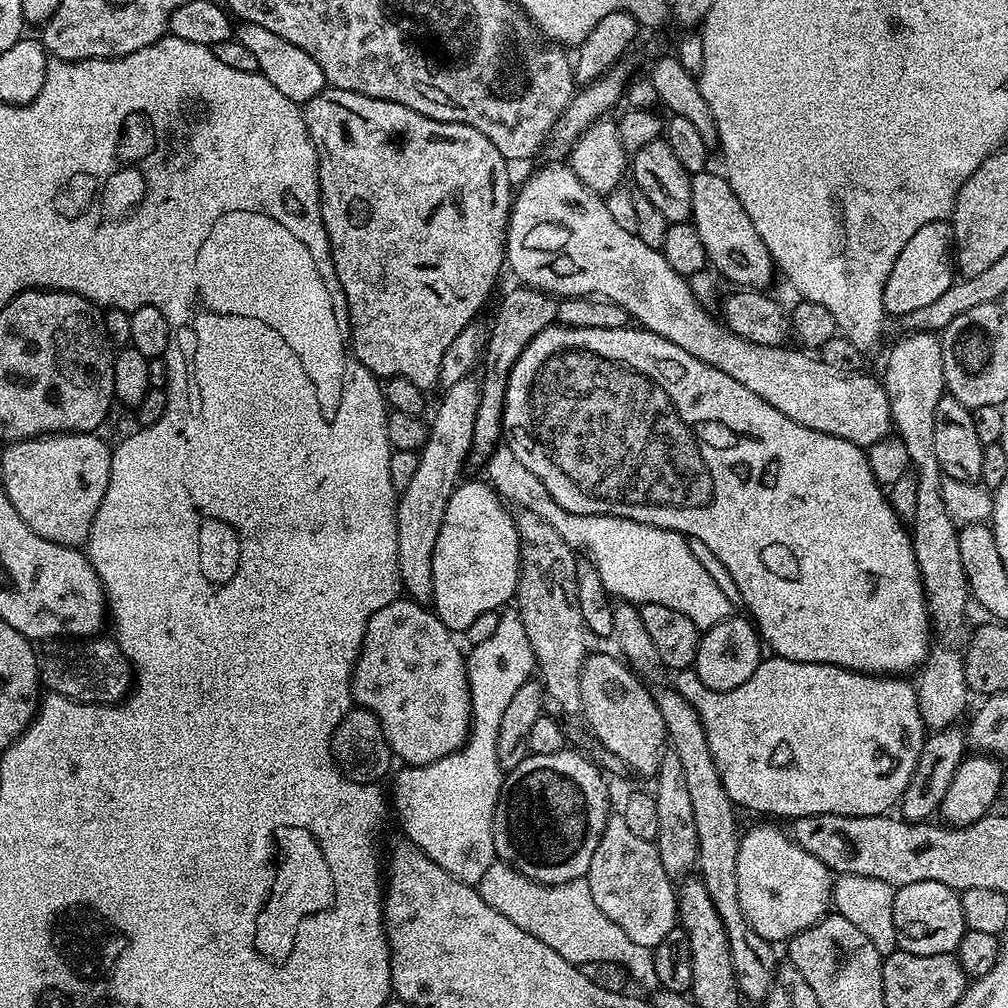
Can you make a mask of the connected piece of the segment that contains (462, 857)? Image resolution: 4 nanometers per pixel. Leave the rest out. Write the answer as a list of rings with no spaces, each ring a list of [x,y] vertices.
[[[519,611],[500,612],[498,626],[484,642],[471,646],[466,656],[468,689],[472,695],[472,724],[466,742],[454,754],[429,764],[401,767],[392,784],[390,804],[400,815],[400,828],[413,844],[446,874],[463,884],[479,885],[482,874],[497,859],[494,810],[498,806],[505,769],[498,762],[498,726],[514,694],[537,671],[534,650]]]

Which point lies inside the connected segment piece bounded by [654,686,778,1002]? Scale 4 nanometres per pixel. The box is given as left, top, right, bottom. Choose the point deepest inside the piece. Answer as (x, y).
(754, 960)

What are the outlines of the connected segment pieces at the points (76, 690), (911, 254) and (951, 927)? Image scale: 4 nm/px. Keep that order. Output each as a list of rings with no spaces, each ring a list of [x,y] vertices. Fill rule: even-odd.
[[[102,637],[49,643],[39,661],[41,685],[53,695],[68,697],[80,704],[121,703],[134,686],[132,664],[115,641]]]
[[[935,220],[922,226],[922,230],[910,237],[898,254],[890,276],[886,278],[886,290],[882,290],[882,302],[889,317],[902,318],[910,310],[919,310],[935,300],[954,282],[954,245],[952,226],[948,220]]]
[[[910,882],[910,886],[895,889],[894,930],[899,951],[910,954],[955,953],[958,942],[962,942],[964,919],[960,893],[942,882]]]

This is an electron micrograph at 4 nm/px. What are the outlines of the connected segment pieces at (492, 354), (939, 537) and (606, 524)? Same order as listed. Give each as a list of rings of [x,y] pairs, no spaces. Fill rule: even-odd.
[[[515,286],[500,300],[500,305],[496,308],[496,317],[488,328],[488,342],[482,357],[482,372],[484,368],[484,377],[479,377],[480,401],[478,402],[478,418],[474,418],[474,438],[472,439],[472,452],[480,455],[481,458],[487,458],[492,455],[492,451],[501,443],[504,435],[504,399],[506,398],[506,382],[514,362],[526,350],[526,346],[542,330],[546,330],[552,324],[557,323],[556,305],[557,297],[548,295],[547,292],[530,288],[527,286]]]
[[[911,332],[904,336],[888,354],[882,383],[891,408],[893,429],[906,446],[918,486],[917,509],[910,521],[910,535],[923,582],[932,637],[928,656],[919,671],[920,678],[916,681],[916,697],[924,725],[933,732],[953,727],[959,721],[956,719],[963,714],[970,697],[964,674],[964,615],[970,605],[970,589],[962,570],[962,554],[958,550],[958,526],[944,505],[941,492],[944,475],[935,457],[935,407],[946,392],[940,339],[930,332]]]
[[[573,516],[565,521],[562,528],[568,543],[573,549],[583,553],[596,567],[598,578],[602,578],[602,586],[607,590],[608,595],[617,601],[637,606],[641,604],[670,606],[670,610],[678,610],[678,614],[686,614],[686,618],[690,618],[690,622],[694,622],[694,626],[701,630],[718,626],[718,622],[727,620],[733,615],[734,603],[722,594],[717,583],[698,562],[688,545],[689,537],[674,530],[634,522],[630,518],[621,516]]]

